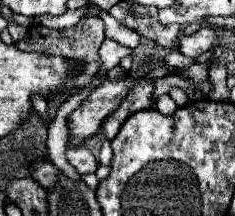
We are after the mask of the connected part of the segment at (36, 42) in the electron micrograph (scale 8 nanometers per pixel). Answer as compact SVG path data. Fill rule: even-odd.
M88 17L88 19L80 21L76 27L62 29L62 31L60 31L60 29L46 29L44 25L32 25L32 27L28 29L26 37L16 43L16 47L18 47L20 51L58 53L58 55L62 55L62 57L66 57L66 59L84 59L86 71L84 71L82 75L72 77L72 79L68 81L72 89L74 89L74 87L76 87L76 89L82 89L84 85L88 85L88 83L98 75L98 71L100 71L100 67L102 67L100 57L98 57L98 49L100 49L100 45L102 45L104 37L106 37L106 35L104 35L104 23L102 23L102 19L100 19L100 17Z

